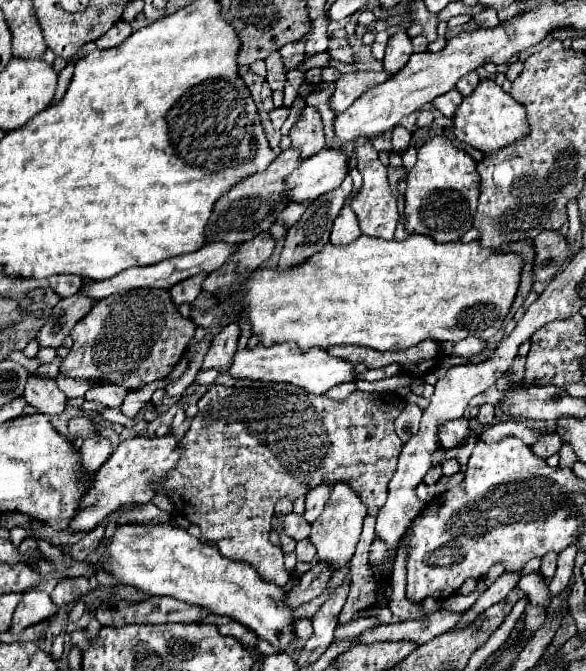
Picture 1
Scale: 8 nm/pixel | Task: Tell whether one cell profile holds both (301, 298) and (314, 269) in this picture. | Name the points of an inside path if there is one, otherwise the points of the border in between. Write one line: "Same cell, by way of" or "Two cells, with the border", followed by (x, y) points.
Same cell, by way of (315, 285)

